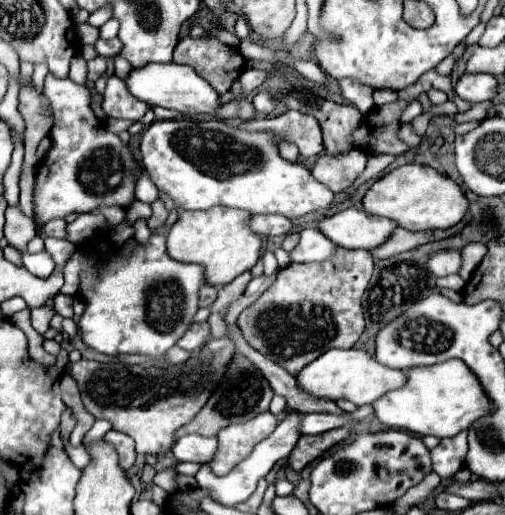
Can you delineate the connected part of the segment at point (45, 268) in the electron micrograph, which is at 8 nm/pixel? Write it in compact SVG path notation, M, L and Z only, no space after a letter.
M46 249L40 251L40 253L36 253L36 255L22 255L22 261L24 261L24 267L26 267L32 275L36 275L36 277L40 277L40 279L50 277L52 271L54 271L54 267L56 267L52 255L50 255Z

